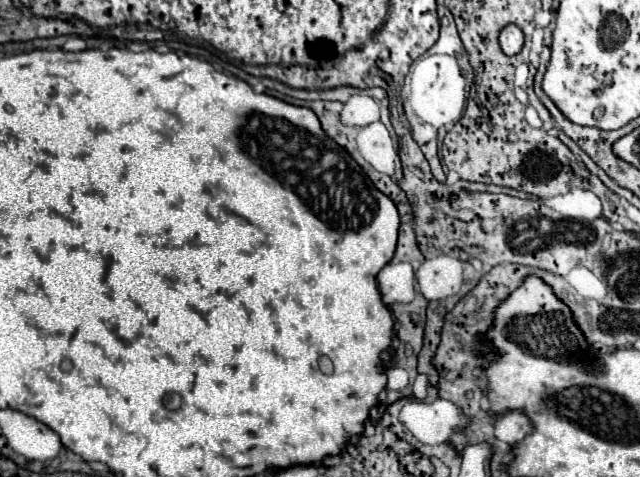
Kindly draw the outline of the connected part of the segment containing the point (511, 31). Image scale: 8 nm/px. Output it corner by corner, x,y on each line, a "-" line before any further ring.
506,25
500,31
500,47
506,55
520,53
522,45
524,45
524,33
516,25

